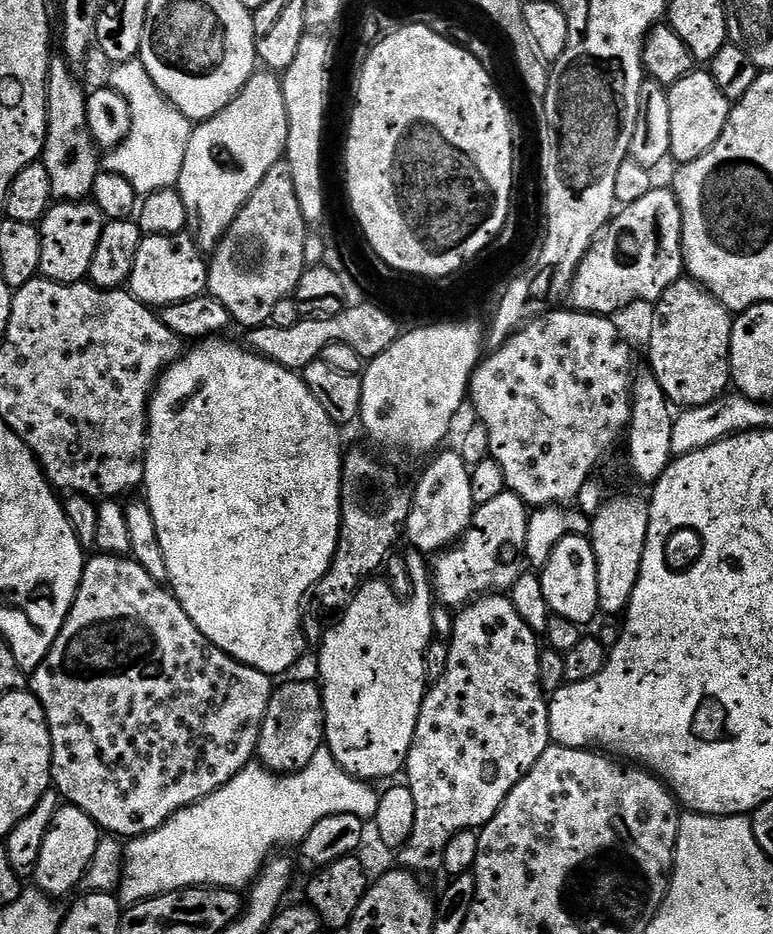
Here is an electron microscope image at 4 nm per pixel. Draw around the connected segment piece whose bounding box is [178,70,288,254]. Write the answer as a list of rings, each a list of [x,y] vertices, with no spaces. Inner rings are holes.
[[[257,70],[246,82],[246,86],[224,109],[209,120],[201,120],[193,127],[188,145],[184,151],[184,161],[180,171],[178,191],[186,206],[188,215],[187,231],[196,241],[201,252],[208,254],[219,245],[228,233],[234,218],[242,206],[258,190],[262,178],[270,166],[281,163],[288,150],[288,119],[284,101],[284,85],[279,75],[268,70]]]

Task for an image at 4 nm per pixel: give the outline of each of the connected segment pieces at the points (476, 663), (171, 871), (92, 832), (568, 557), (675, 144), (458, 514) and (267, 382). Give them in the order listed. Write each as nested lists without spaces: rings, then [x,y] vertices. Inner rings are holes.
[[[489,594],[472,601],[471,604],[464,605],[455,613],[455,616],[456,625],[452,628],[452,640],[447,641],[448,661],[446,662],[446,670],[442,674],[442,678],[431,681],[430,687],[424,693],[424,701],[418,714],[418,726],[414,730],[414,738],[408,751],[406,787],[410,790],[410,794],[414,794],[414,810],[416,813],[414,814],[414,830],[410,830],[410,838],[399,848],[398,856],[400,856],[401,862],[404,863],[401,865],[405,869],[417,874],[425,874],[424,872],[430,871],[431,868],[443,869],[444,851],[450,842],[450,838],[454,838],[454,834],[459,832],[476,830],[488,824],[490,818],[494,818],[494,814],[498,814],[502,802],[510,794],[513,786],[519,782],[521,776],[531,770],[534,762],[538,762],[538,758],[542,758],[542,754],[549,748],[552,740],[550,718],[548,717],[548,700],[545,692],[540,689],[540,683],[538,682],[538,658],[540,657],[542,644],[537,633],[532,632],[530,626],[526,626],[526,622],[522,622],[518,610],[514,610],[514,602],[504,594]]]
[[[321,746],[307,766],[297,772],[269,772],[267,768],[253,762],[230,782],[226,782],[226,786],[214,790],[214,794],[175,812],[167,822],[158,826],[158,830],[127,841],[124,849],[124,877],[120,879],[118,899],[121,905],[131,906],[151,896],[160,896],[163,892],[177,892],[180,888],[211,886],[247,889],[273,853],[284,850],[287,844],[300,845],[306,834],[310,834],[310,830],[322,822],[322,818],[334,814],[354,814],[362,821],[371,821],[380,801],[380,792],[372,788],[375,787],[371,783],[342,770],[327,746]]]
[[[70,803],[57,807],[46,830],[46,838],[42,838],[42,854],[38,854],[34,869],[35,887],[45,896],[57,898],[56,896],[64,896],[67,892],[74,891],[79,884],[83,885],[101,839],[102,829],[81,808]]]
[[[587,535],[566,536],[557,542],[539,577],[552,615],[570,618],[570,622],[581,626],[587,626],[598,616],[598,570],[592,541]]]
[[[693,70],[686,78],[682,78],[668,88],[668,97],[670,98],[671,159],[676,160],[677,165],[689,164],[702,158],[702,154],[706,154],[706,150],[710,150],[710,146],[718,142],[728,121],[730,102],[726,94],[718,90],[718,82],[714,82],[712,73],[708,70],[704,72]]]
[[[459,451],[443,452],[421,474],[420,481],[412,492],[412,509],[404,524],[406,540],[421,554],[436,554],[455,545],[472,524],[474,505],[470,498],[470,466],[460,457]]]
[[[204,338],[183,353],[176,363],[161,371],[146,413],[146,439],[144,442],[144,482],[142,496],[154,518],[154,530],[158,532],[158,546],[162,546],[162,558],[166,560],[167,583],[177,602],[186,610],[190,622],[215,648],[232,656],[238,662],[250,666],[267,676],[279,678],[296,664],[300,656],[300,603],[315,589],[316,583],[326,574],[336,553],[340,537],[340,479],[344,469],[344,456],[340,452],[341,429],[322,410],[322,402],[310,394],[304,385],[303,375],[293,369],[278,366],[273,360],[257,356],[247,347],[224,340],[228,338]]]

